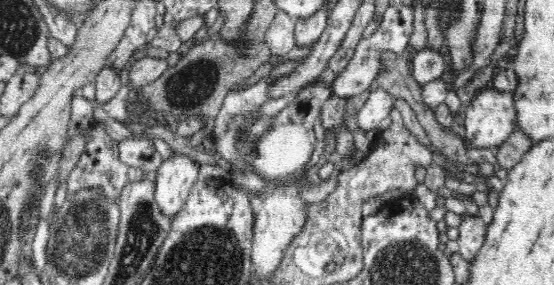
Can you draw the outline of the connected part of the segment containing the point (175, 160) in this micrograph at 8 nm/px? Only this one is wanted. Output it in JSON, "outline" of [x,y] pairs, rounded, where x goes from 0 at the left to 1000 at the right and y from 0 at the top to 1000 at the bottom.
{"outline":[[[316,530],[307,558],[292,565],[282,596],[280,702],[296,754],[314,765],[329,744],[345,660],[359,628],[361,582],[357,565]]]}

